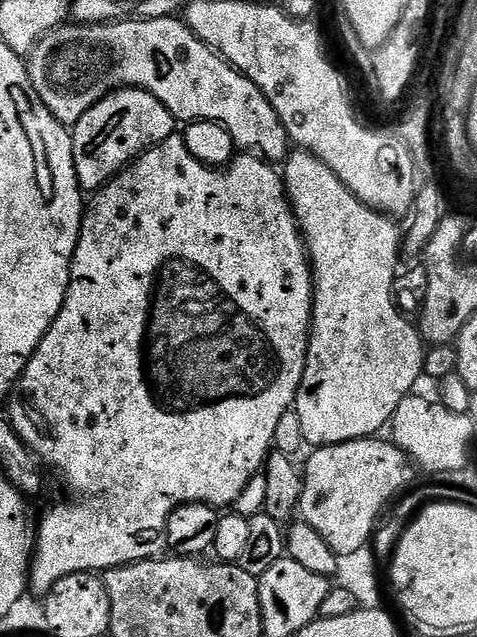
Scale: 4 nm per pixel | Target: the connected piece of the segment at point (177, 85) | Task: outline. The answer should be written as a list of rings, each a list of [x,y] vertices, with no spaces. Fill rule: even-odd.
[[[181,17],[128,21],[119,20],[95,26],[63,24],[43,35],[29,53],[26,73],[30,76],[30,87],[38,93],[48,112],[52,112],[52,116],[56,116],[56,120],[60,120],[63,126],[73,127],[89,109],[110,93],[126,87],[138,87],[154,94],[179,123],[221,124],[230,133],[230,141],[239,151],[257,152],[271,164],[281,163],[291,153],[292,143],[284,124],[280,124],[280,116],[276,116],[264,92],[260,92],[252,80],[234,69],[217,50],[205,46],[187,28]]]

